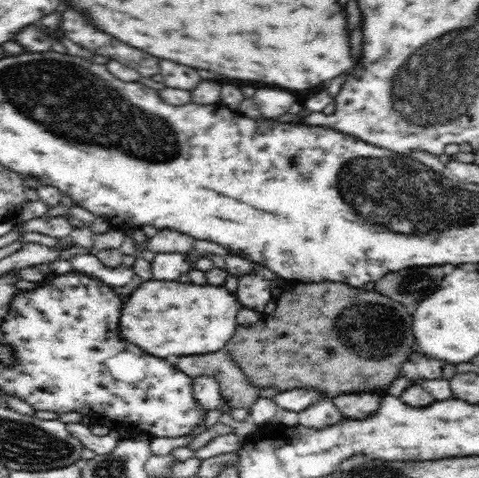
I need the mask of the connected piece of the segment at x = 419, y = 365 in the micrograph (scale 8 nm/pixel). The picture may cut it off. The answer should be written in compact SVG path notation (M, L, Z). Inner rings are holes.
M413 352L402 364L399 374L410 377L413 383L418 379L443 378L450 381L458 375L458 365L428 356L424 352Z

